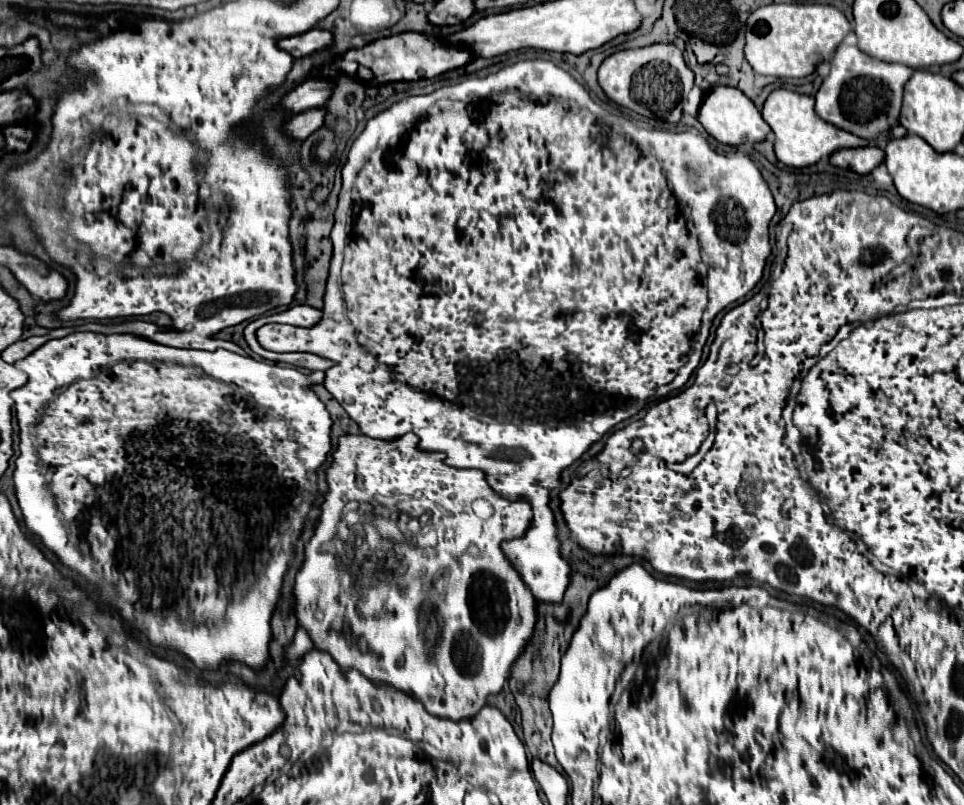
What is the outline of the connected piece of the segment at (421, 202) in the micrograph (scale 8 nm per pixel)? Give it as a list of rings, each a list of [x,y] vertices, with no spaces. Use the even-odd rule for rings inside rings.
[[[524,59],[518,61],[510,67],[500,69],[498,73],[490,74],[484,78],[468,77],[464,81],[457,84],[449,84],[436,89],[434,93],[428,95],[410,95],[404,97],[402,101],[396,101],[390,109],[380,111],[376,117],[368,119],[366,129],[362,131],[362,135],[352,143],[348,159],[342,167],[342,191],[338,195],[338,207],[334,213],[334,227],[332,227],[332,243],[334,243],[334,253],[332,253],[332,261],[330,261],[330,273],[328,273],[328,281],[326,281],[326,293],[324,293],[324,309],[322,309],[322,321],[318,321],[318,325],[312,327],[294,327],[294,325],[278,325],[278,323],[268,323],[264,327],[258,329],[258,341],[264,349],[270,351],[310,351],[314,355],[320,355],[324,359],[330,359],[336,363],[336,367],[330,367],[324,379],[324,387],[330,391],[330,395],[346,409],[346,413],[350,415],[350,419],[354,419],[360,427],[360,433],[372,439],[382,439],[382,441],[394,441],[398,437],[402,437],[404,433],[416,433],[420,437],[420,447],[426,453],[444,453],[446,459],[444,463],[450,467],[458,467],[458,469],[482,469],[486,473],[486,481],[488,485],[502,497],[516,501],[518,497],[526,497],[532,505],[532,521],[530,521],[530,529],[526,531],[526,537],[518,537],[514,541],[502,541],[502,551],[506,553],[506,559],[514,565],[514,569],[518,569],[518,575],[522,577],[522,581],[528,585],[528,589],[534,593],[534,597],[538,601],[544,603],[558,603],[562,601],[562,595],[568,587],[568,575],[570,575],[570,565],[568,561],[560,555],[558,551],[558,539],[556,539],[556,527],[554,527],[554,515],[552,509],[548,507],[550,503],[550,491],[556,489],[560,483],[560,471],[568,465],[572,465],[576,459],[580,459],[580,455],[598,439],[602,439],[604,433],[608,433],[614,425],[618,425],[624,419],[630,419],[632,415],[636,415],[642,407],[646,407],[648,403],[656,401],[656,393],[658,387],[668,385],[676,379],[682,381],[678,387],[682,387],[686,383],[686,379],[690,377],[690,373],[698,367],[700,357],[702,357],[702,347],[708,339],[708,331],[712,327],[712,319],[730,303],[738,301],[740,297],[744,297],[748,291],[754,289],[754,285],[762,279],[762,271],[766,265],[768,255],[772,253],[770,249],[770,237],[768,237],[768,223],[772,219],[772,215],[776,213],[776,205],[772,199],[772,193],[766,185],[766,181],[762,179],[758,167],[742,153],[734,153],[734,155],[718,155],[710,149],[708,141],[702,135],[694,135],[690,131],[682,131],[682,133],[672,133],[672,131],[660,131],[660,129],[638,129],[632,123],[628,123],[624,117],[616,117],[610,115],[608,111],[604,111],[600,105],[596,105],[590,95],[586,95],[586,89],[574,79],[570,77],[564,69],[556,67],[551,61],[544,59]],[[464,355],[468,357],[468,361],[476,361],[480,365],[464,365]]]

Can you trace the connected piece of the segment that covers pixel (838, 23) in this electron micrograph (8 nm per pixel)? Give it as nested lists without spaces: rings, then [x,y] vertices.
[[[772,3],[752,11],[746,19],[746,49],[744,57],[760,75],[772,77],[806,77],[810,75],[818,63],[828,61],[830,53],[840,45],[844,35],[850,31],[850,25],[844,14],[832,5],[820,3]]]

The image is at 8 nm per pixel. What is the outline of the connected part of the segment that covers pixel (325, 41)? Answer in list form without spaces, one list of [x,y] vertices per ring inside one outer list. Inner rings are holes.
[[[310,29],[302,35],[278,39],[278,47],[282,51],[290,53],[292,57],[310,55],[310,53],[322,49],[322,47],[330,47],[330,43],[332,43],[332,33],[324,31],[324,29]]]

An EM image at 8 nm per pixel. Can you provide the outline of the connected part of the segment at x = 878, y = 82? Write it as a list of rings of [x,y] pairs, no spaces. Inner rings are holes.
[[[840,45],[830,61],[830,75],[822,81],[816,91],[816,113],[824,121],[846,129],[858,137],[874,139],[882,131],[898,125],[900,105],[902,105],[902,89],[912,69],[900,63],[886,63],[862,53],[854,45]]]

